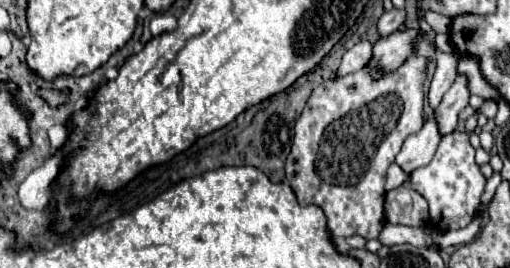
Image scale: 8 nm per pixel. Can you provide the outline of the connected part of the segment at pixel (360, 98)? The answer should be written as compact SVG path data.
M419 55L409 57L395 73L383 75L379 81L371 79L369 67L341 79L329 79L319 85L301 117L295 123L295 135L291 153L285 161L285 173L299 205L319 205L327 217L327 229L331 239L361 235L365 239L377 239L383 225L385 203L385 171L395 161L403 141L423 127L423 81L427 61Z

